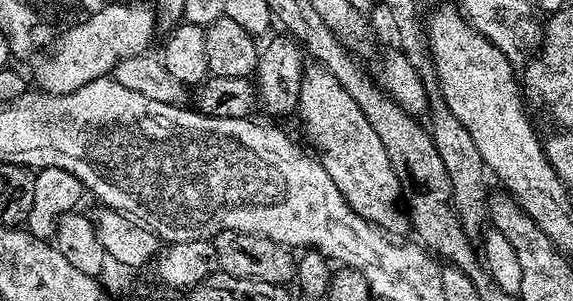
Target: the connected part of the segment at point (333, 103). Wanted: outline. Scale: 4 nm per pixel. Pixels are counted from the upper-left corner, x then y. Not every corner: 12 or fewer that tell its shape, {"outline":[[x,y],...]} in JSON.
{"outline":[[316,62],[296,115],[351,210],[390,237],[411,225],[383,142]]}

